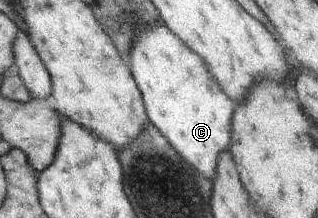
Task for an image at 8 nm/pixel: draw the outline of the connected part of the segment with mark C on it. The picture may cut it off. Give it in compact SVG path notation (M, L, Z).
M155 23L153 27L143 27L143 31L137 33L133 43L135 45L131 46L126 59L141 89L149 121L168 139L179 155L187 160L187 164L191 164L202 176L213 181L213 176L217 173L219 154L227 150L230 145L230 123L237 109L235 103L208 70L204 59L185 45L175 33L171 33L163 23Z

